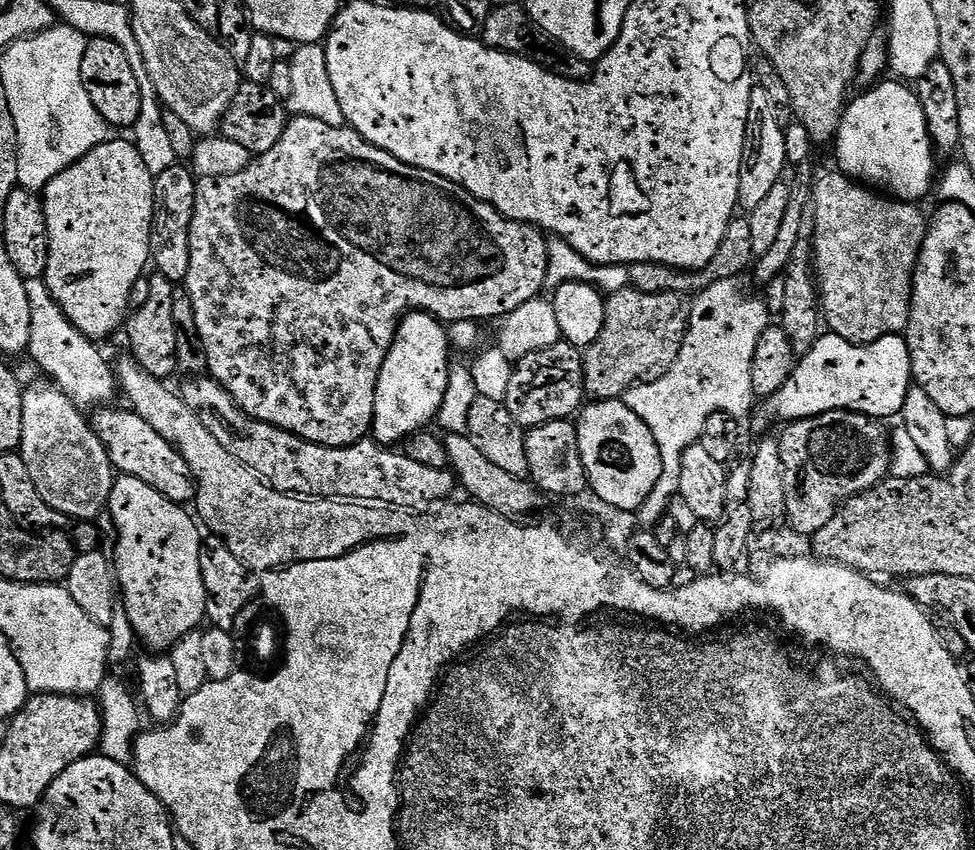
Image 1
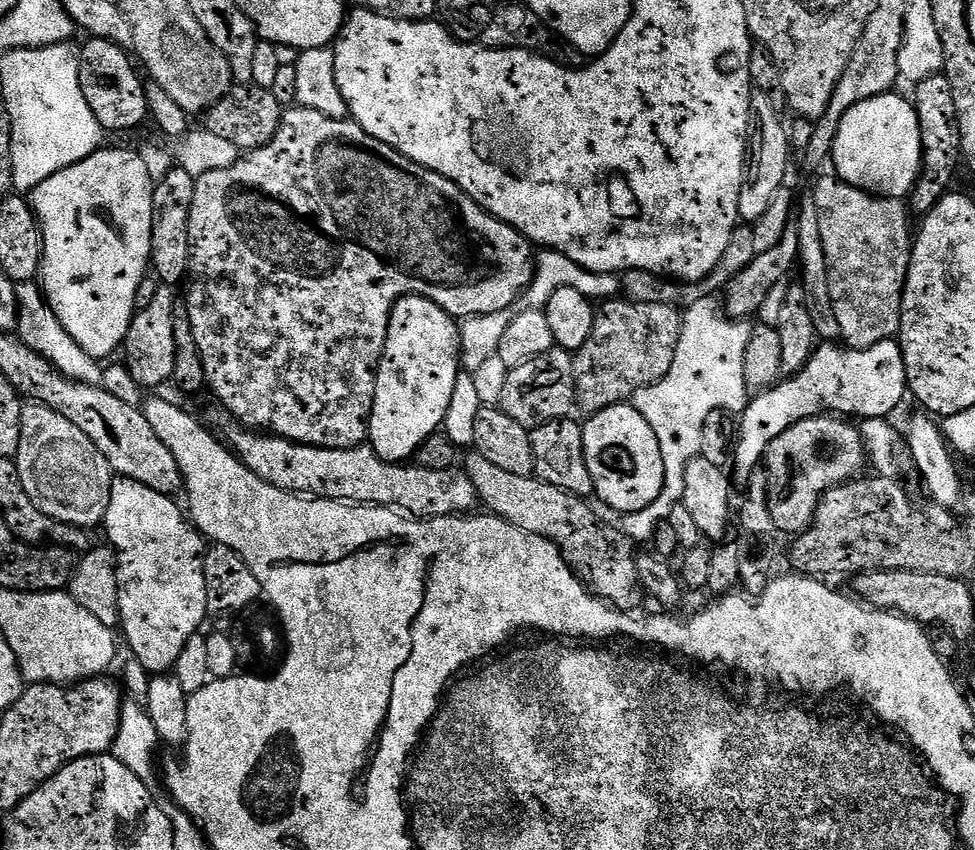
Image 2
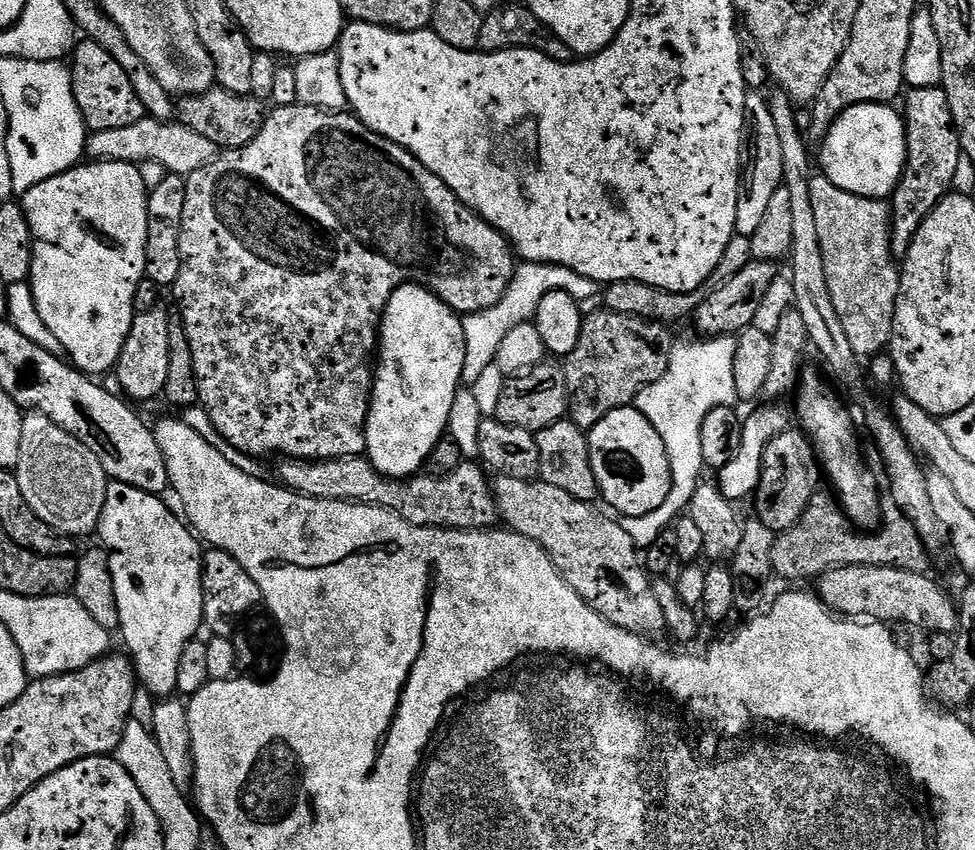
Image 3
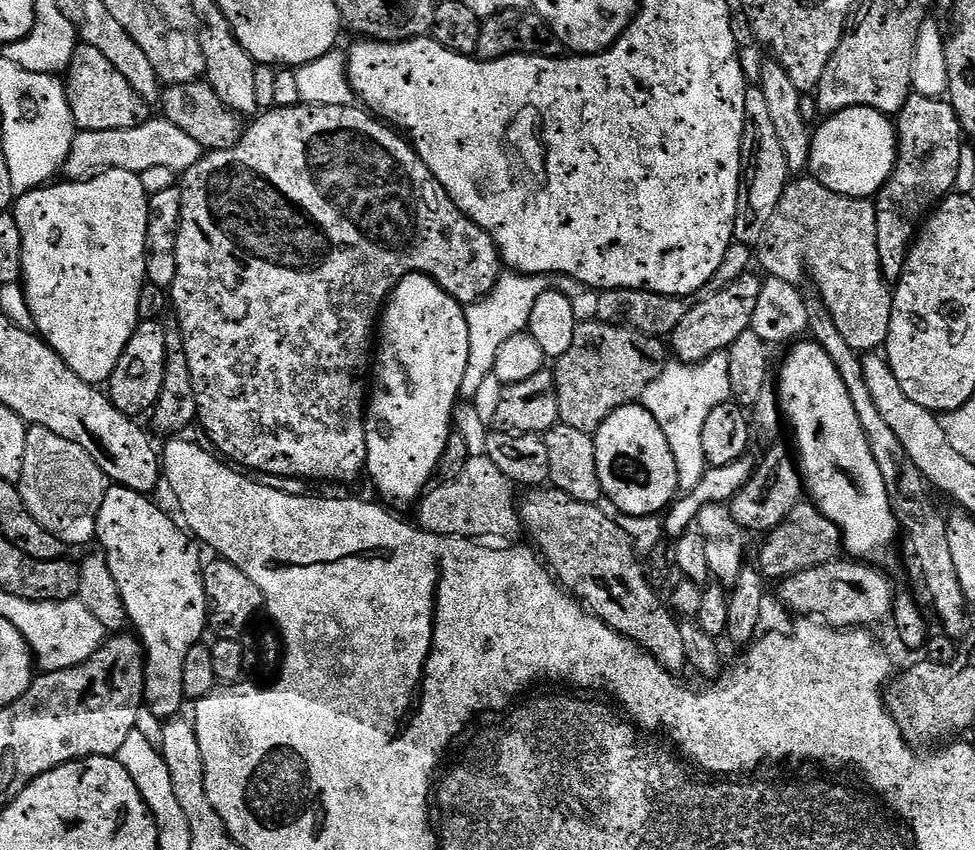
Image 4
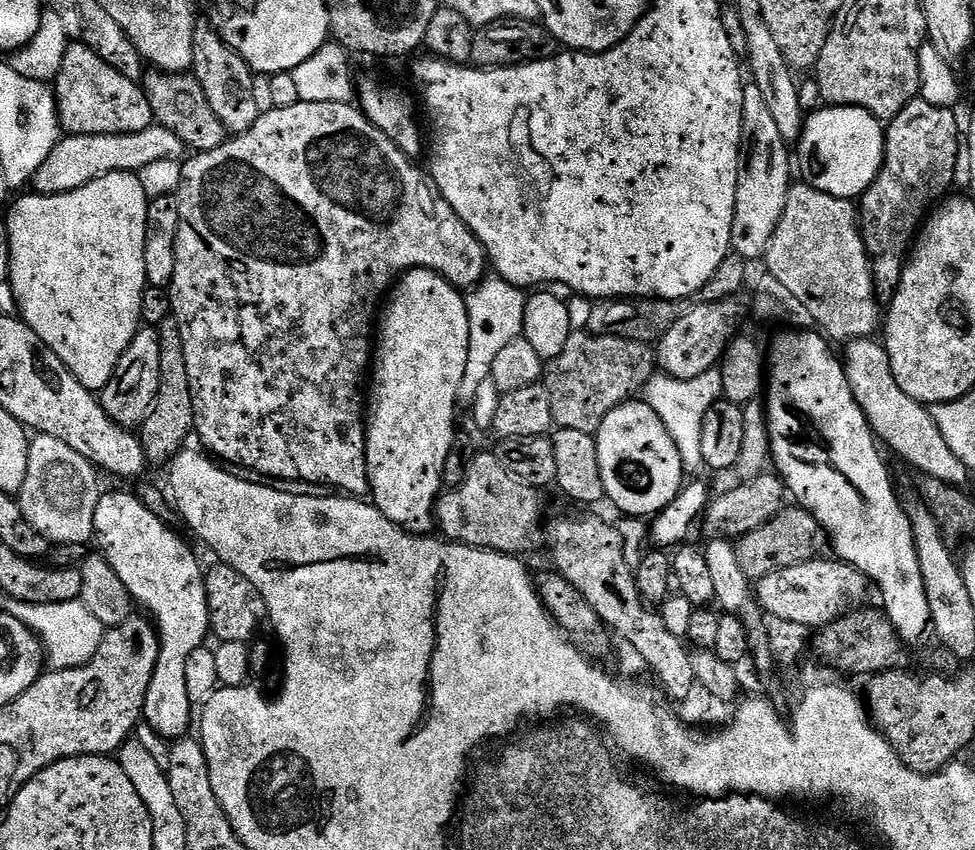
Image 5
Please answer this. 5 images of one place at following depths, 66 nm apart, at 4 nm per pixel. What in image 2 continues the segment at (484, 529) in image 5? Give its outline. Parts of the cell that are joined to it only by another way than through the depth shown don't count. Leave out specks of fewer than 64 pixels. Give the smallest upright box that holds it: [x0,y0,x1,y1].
[211,410,478,520]

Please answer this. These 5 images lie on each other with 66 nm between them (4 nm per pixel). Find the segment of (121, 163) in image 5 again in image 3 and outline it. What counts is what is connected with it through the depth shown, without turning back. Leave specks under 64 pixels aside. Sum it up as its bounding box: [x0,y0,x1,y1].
[86,118,218,178]

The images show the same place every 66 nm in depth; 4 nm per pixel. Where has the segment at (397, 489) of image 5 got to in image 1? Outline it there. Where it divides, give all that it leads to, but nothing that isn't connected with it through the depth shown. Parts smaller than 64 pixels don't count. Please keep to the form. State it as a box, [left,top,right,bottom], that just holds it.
[371,310,448,445]

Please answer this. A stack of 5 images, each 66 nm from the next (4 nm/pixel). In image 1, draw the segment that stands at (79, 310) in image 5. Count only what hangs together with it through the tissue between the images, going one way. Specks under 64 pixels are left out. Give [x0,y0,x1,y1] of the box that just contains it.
[42,138,156,342]

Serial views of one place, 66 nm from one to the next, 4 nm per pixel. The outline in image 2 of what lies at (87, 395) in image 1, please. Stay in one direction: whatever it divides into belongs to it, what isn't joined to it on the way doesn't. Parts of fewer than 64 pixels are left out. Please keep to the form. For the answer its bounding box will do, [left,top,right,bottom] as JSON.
[16,281,103,387]

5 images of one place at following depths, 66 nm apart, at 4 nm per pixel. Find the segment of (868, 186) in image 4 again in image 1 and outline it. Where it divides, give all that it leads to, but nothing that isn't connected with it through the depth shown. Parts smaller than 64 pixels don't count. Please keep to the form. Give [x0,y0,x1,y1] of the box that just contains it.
[834,80,937,202]

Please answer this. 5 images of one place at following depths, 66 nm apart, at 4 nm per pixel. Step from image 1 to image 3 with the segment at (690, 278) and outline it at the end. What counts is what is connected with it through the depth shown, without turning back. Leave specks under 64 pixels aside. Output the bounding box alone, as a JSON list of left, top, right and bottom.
[603,235,752,326]

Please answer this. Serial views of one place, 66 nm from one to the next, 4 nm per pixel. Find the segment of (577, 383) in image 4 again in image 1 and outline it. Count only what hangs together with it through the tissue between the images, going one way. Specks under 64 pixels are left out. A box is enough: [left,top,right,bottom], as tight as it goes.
[582,286,692,401]

